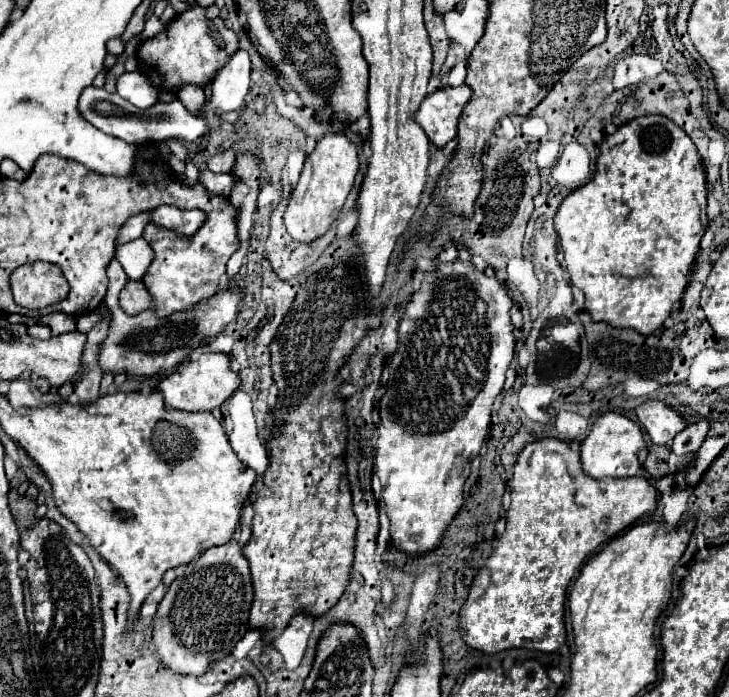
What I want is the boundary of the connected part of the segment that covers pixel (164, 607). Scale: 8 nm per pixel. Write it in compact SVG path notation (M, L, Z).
M235 540L223 546L207 548L185 574L167 588L153 626L153 644L159 662L177 674L205 674L211 662L219 662L231 654L235 644L249 630L249 608L253 602L253 586L249 562Z

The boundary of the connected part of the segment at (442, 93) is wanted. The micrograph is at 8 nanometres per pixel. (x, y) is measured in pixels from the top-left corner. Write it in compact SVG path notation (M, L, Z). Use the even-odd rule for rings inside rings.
M465 84L439 88L429 94L415 112L415 120L437 148L443 148L457 134L457 120L469 98L471 88Z

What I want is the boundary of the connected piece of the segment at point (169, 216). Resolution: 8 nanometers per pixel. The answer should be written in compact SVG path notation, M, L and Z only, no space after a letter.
M157 206L151 212L151 222L185 236L193 236L203 226L205 216L207 214L203 210L177 210L175 206Z

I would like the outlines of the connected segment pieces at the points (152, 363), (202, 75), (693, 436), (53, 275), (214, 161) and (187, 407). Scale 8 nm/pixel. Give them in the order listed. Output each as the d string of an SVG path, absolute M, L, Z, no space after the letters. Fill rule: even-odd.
M115 258L107 266L107 276L109 276L109 290L107 290L105 300L107 300L107 306L111 310L111 326L109 326L107 338L101 342L99 358L97 358L99 368L105 374L107 372L111 372L111 374L125 372L125 374L133 374L133 376L151 376L157 372L173 370L175 366L187 362L191 352L197 346L205 344L205 340L223 332L223 328L227 324L235 322L239 316L241 288L235 282L229 288L217 292L215 296L201 300L193 308L183 310L183 312L175 312L165 320L155 318L151 310L139 312L137 316L129 316L129 314L123 314L123 310L117 302L119 290L129 278Z
M195 6L191 10L185 10L183 14L177 14L157 36L141 42L135 56L139 72L143 72L157 90L177 92L185 84L209 84L233 52L237 52L237 34L225 28L221 18L207 20L205 8ZM211 30L215 30L221 36L225 46L219 46L215 42Z
M699 420L699 422L695 422L695 424L689 424L687 428L683 428L683 430L673 438L671 452L677 454L677 456L685 456L685 454L689 454L689 452L697 452L699 446L703 444L705 436L707 436L707 430L709 430L707 420Z
M23 264L11 274L11 292L19 306L45 308L63 300L69 292L67 280L55 264Z
M227 150L227 152L221 152L221 154L213 156L213 158L207 162L207 168L209 168L211 172L231 172L233 162L235 162L235 156L233 156L231 150Z
M203 354L197 360L191 360L189 364L177 368L173 374L165 376L159 384L159 390L165 398L165 406L185 412L203 412L219 408L227 398L233 396L233 392L241 384L239 374L231 370L229 362L231 360L227 354Z

